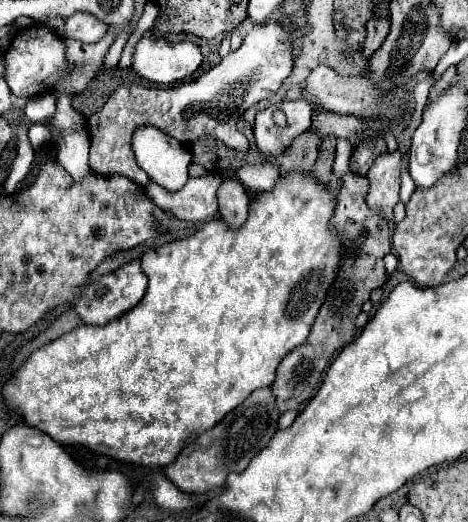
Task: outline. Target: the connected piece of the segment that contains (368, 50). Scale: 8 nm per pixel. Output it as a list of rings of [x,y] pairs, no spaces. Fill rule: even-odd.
[[[368,18],[368,22],[366,22],[366,40],[364,40],[362,54],[366,58],[372,56],[382,46],[388,32],[390,32],[390,20],[388,18]]]

